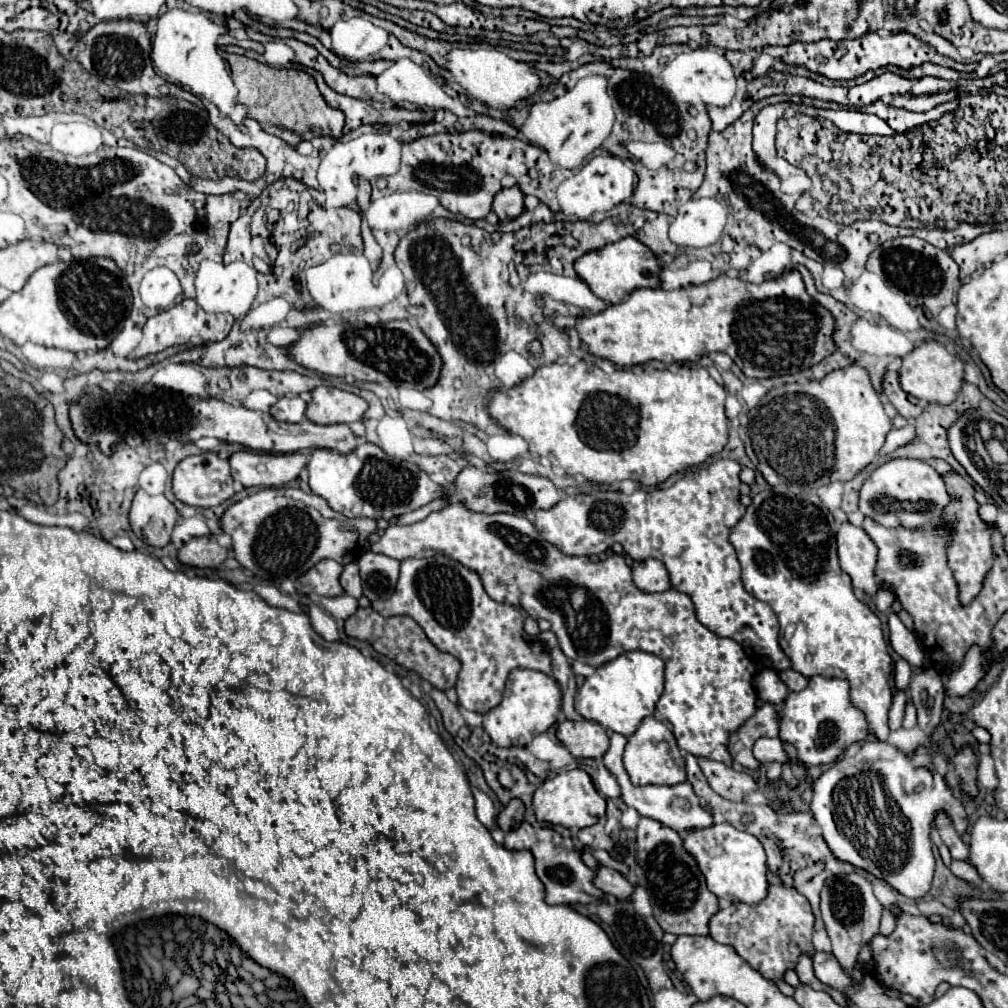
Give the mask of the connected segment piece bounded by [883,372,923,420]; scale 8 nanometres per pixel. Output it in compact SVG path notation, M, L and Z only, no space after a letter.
M885 372L885 394L889 396L889 402L897 408L897 412L907 418L907 420L913 420L917 418L923 408L919 404L919 400L911 394L907 394L901 384L899 384L899 374L897 372Z

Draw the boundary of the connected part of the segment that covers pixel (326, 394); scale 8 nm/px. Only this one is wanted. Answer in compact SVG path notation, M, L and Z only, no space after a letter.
M319 386L311 392L313 400L307 406L305 416L315 424L351 424L363 418L367 402L351 392L339 388Z

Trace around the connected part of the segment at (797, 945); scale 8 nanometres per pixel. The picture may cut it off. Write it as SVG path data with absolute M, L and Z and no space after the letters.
M769 886L769 894L757 906L731 904L719 910L711 922L711 938L719 944L729 944L737 954L765 978L777 982L783 978L787 968L797 964L797 958L807 952L813 954L811 934L813 934L813 912L803 894L787 886Z

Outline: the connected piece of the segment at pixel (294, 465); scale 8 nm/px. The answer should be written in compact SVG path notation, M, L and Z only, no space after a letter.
M235 452L229 458L233 480L245 488L273 488L285 486L299 478L299 472L307 466L305 454L259 454L259 452Z

